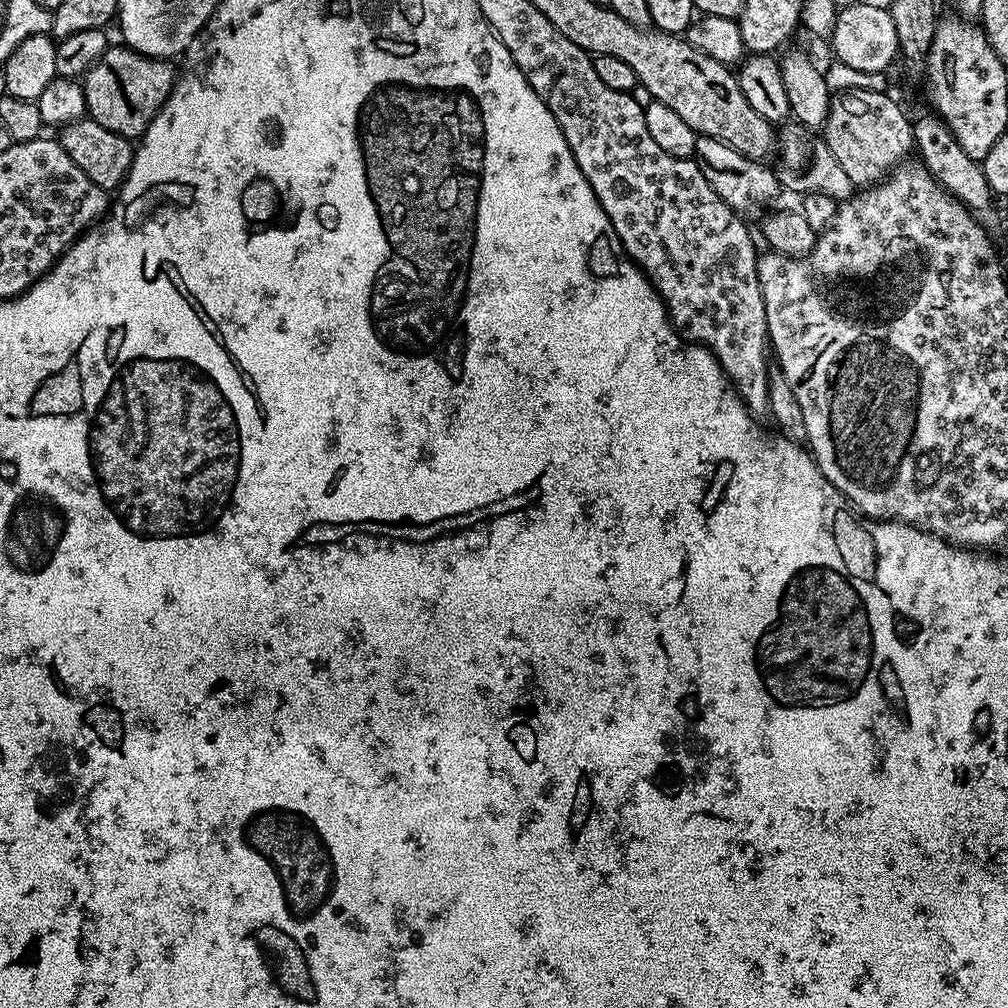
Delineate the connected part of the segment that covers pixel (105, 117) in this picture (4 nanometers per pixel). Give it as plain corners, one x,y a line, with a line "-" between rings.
127,46
109,47
98,63
93,64
82,77
86,94
87,115
98,126
114,130
129,138
139,138
156,117
156,111
167,102
172,87
176,85
178,68
171,59
143,56

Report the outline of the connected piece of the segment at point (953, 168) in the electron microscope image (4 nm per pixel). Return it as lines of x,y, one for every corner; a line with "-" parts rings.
935,114
929,116
915,117
912,120
912,138
915,151
920,151
919,159
922,161
928,173
944,188
944,191
956,197
969,212
977,217
985,218
992,212
994,197
986,178
982,174
979,163
958,146
952,131
948,129
948,124

